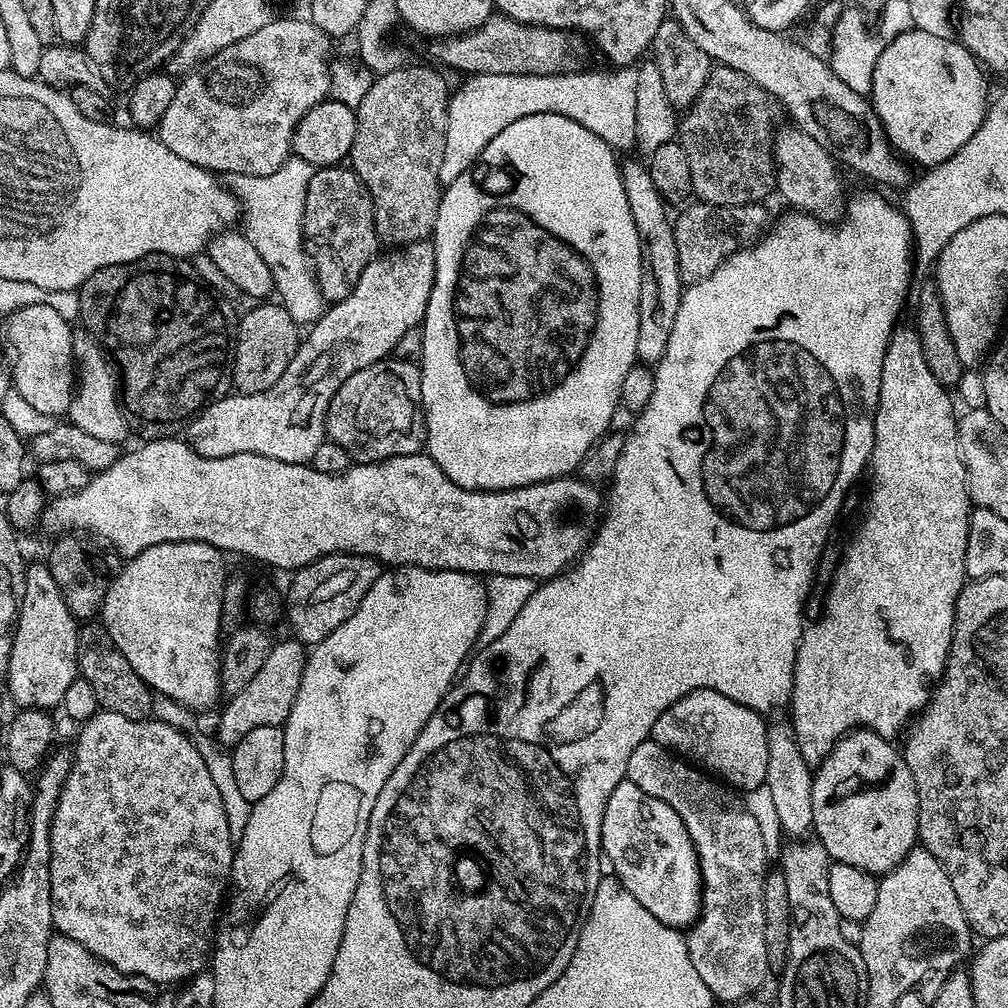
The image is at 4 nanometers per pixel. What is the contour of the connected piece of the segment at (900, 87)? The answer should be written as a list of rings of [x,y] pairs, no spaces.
[[[914,27],[899,34],[882,50],[874,68],[870,101],[892,147],[898,150],[901,157],[909,161],[917,160],[921,169],[927,170],[946,162],[946,158],[954,158],[954,154],[958,154],[970,138],[974,138],[978,126],[982,126],[990,103],[984,76],[986,72],[980,61],[972,57],[970,50],[966,50],[959,39],[938,38]]]

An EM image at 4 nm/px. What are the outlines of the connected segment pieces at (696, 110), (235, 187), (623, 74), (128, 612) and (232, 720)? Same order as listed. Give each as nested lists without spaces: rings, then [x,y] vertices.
[[[723,66],[711,69],[696,100],[678,120],[678,143],[686,150],[686,162],[690,162],[690,182],[697,201],[714,206],[742,206],[767,201],[767,196],[776,192],[774,129],[777,124],[772,106],[774,100],[768,92],[738,70]]]
[[[290,156],[270,175],[236,175],[230,180],[230,190],[241,202],[242,230],[270,268],[279,303],[300,326],[314,324],[326,311],[324,295],[320,293],[303,243],[306,188],[314,172],[313,165],[305,159]]]
[[[629,66],[626,68],[616,68],[612,73],[608,72],[588,72],[589,70],[581,70],[579,72],[566,72],[558,76],[550,74],[478,74],[477,76],[469,75],[468,80],[460,89],[451,93],[448,102],[448,125],[446,126],[446,150],[442,154],[442,170],[440,171],[440,183],[447,186],[454,182],[454,178],[458,178],[458,174],[465,172],[470,165],[482,154],[482,150],[486,150],[486,146],[490,146],[490,142],[494,138],[498,138],[498,134],[502,134],[502,130],[506,130],[506,126],[510,126],[510,122],[518,122],[518,118],[526,118],[530,114],[562,114],[562,118],[570,118],[574,122],[578,122],[582,126],[586,126],[586,130],[590,130],[594,134],[598,134],[598,138],[602,138],[602,142],[606,142],[614,150],[620,148],[635,149],[636,146],[636,123],[635,116],[638,114],[638,67]]]
[[[187,540],[186,542],[162,542],[158,546],[150,546],[146,550],[142,550],[138,555],[131,557],[127,561],[128,564],[120,573],[111,577],[108,589],[106,590],[106,598],[104,604],[99,610],[99,615],[104,616],[102,626],[110,634],[110,638],[114,642],[114,646],[118,650],[122,650],[122,654],[126,654],[126,662],[130,662],[130,666],[134,666],[134,674],[138,674],[138,678],[142,678],[142,682],[146,682],[153,693],[165,696],[166,698],[174,698],[174,702],[178,702],[182,706],[193,710],[199,708],[208,708],[216,700],[216,695],[221,695],[220,686],[220,658],[222,655],[222,636],[220,640],[220,620],[225,619],[224,614],[224,586],[228,583],[229,573],[224,573],[225,553],[219,548],[210,546],[206,542],[194,542]]]
[[[287,638],[273,643],[270,654],[266,654],[266,662],[262,662],[262,670],[238,690],[238,694],[227,697],[224,709],[216,720],[214,739],[221,748],[231,750],[236,747],[250,730],[258,730],[262,726],[280,728],[288,720],[290,706],[294,706],[294,698],[298,698],[298,686],[302,686],[302,674],[308,661],[305,645],[295,638]]]

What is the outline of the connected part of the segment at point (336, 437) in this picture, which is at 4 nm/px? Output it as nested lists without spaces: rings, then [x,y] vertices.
[[[385,358],[383,360],[379,360],[370,366],[366,366],[362,370],[358,370],[354,374],[350,374],[350,378],[346,378],[346,382],[342,382],[342,386],[338,386],[338,390],[334,394],[334,398],[328,407],[328,422],[326,425],[327,439],[334,441],[338,446],[342,446],[342,450],[346,450],[353,461],[361,464],[373,464],[375,460],[389,460],[395,456],[409,456],[410,454],[421,451],[426,444],[424,407],[420,405],[421,402],[422,382],[420,381],[419,363],[413,362],[412,360],[401,360],[399,358]]]

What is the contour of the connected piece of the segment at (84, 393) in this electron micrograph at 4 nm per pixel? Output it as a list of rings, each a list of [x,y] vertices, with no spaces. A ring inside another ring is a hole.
[[[80,330],[72,338],[72,359],[74,361],[74,391],[72,405],[66,413],[67,419],[74,426],[78,426],[78,430],[86,430],[86,434],[90,434],[93,438],[103,438],[106,442],[123,445],[124,439],[130,436],[128,416],[118,395],[117,373],[105,349],[96,343],[93,333]]]

